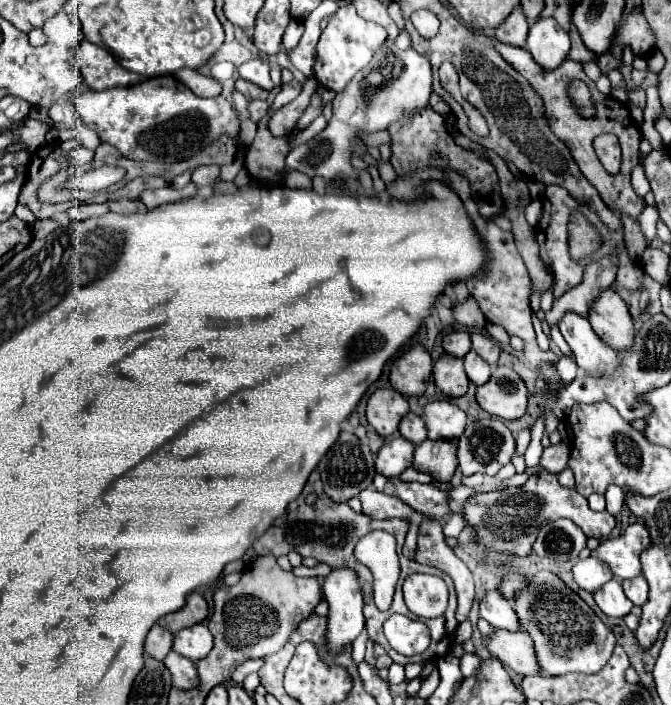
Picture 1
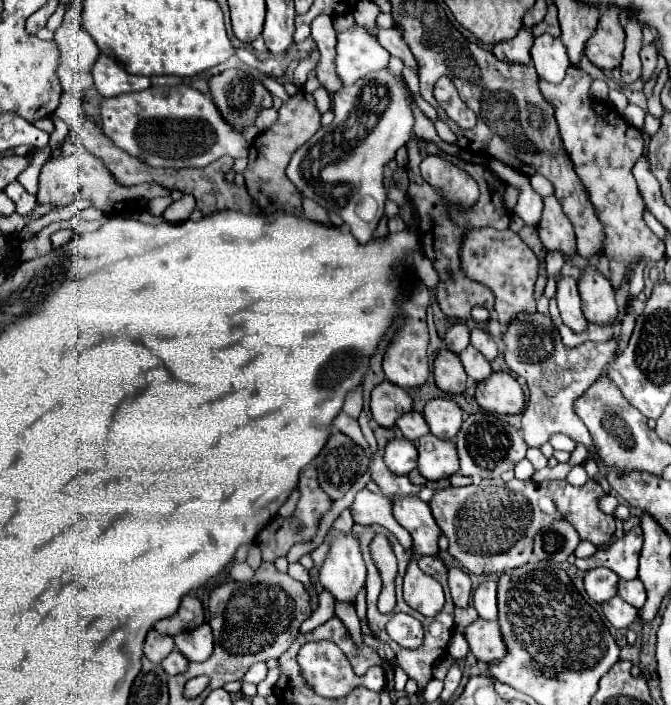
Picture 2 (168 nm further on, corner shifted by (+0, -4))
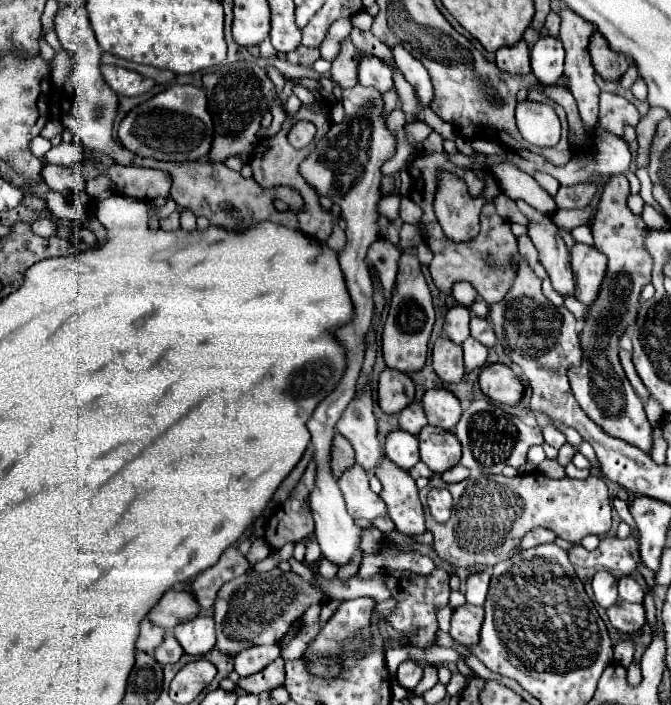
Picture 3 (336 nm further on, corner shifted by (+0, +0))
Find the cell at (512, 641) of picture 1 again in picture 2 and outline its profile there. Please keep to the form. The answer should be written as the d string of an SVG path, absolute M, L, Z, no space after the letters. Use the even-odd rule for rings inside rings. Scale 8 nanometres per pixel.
M478 618L464 630L464 638L468 640L470 652L482 662L494 662L506 654L498 622L494 620Z

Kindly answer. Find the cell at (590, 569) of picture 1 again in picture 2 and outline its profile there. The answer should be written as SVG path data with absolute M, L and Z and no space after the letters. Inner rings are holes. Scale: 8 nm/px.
M592 568L584 576L584 588L588 596L598 604L608 602L616 594L616 584L618 576L608 568Z

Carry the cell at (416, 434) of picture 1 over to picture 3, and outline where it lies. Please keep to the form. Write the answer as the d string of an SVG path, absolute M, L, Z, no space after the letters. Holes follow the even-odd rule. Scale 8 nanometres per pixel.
M416 402L410 404L410 406L406 406L406 408L398 414L398 418L400 418L400 428L406 430L406 432L410 432L410 434L414 434L414 436L428 424L422 406L416 404Z

